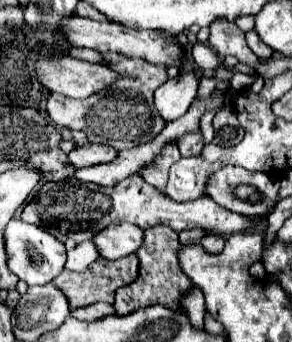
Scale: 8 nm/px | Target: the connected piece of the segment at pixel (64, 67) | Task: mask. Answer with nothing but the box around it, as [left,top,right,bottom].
[36,56,116,98]

